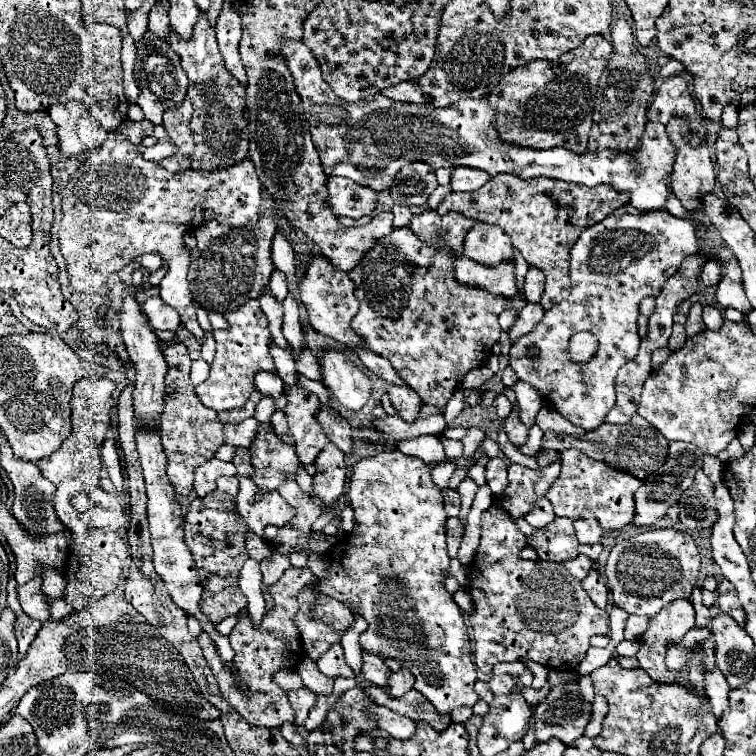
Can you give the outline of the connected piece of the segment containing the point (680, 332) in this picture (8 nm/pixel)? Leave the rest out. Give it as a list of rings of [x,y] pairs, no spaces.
[[[673,324],[673,332],[671,332],[671,338],[669,338],[669,350],[675,352],[675,350],[683,348],[685,340],[687,340],[685,326],[683,326],[683,324]]]

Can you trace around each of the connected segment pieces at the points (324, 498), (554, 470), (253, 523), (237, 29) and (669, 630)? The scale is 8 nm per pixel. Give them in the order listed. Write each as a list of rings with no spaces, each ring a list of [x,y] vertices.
[[[329,442],[327,448],[323,448],[315,460],[317,474],[313,476],[313,492],[315,496],[311,498],[313,504],[323,506],[323,504],[335,504],[337,498],[345,490],[345,462],[343,462],[343,452]]]
[[[521,464],[507,468],[509,472],[509,486],[503,490],[503,494],[493,496],[493,506],[503,508],[513,518],[523,518],[531,504],[535,504],[537,498],[543,498],[547,488],[553,484],[553,480],[561,472],[561,464],[549,464],[545,468],[525,468]]]
[[[241,478],[239,484],[241,484],[241,490],[237,496],[237,512],[243,516],[249,530],[259,532],[269,524],[281,528],[295,518],[295,508],[291,508],[279,496],[279,492],[271,492],[259,502],[249,502],[255,496],[255,486],[251,484],[249,478]]]
[[[225,2],[223,12],[219,14],[217,26],[217,42],[219,42],[219,50],[223,54],[227,72],[237,78],[239,84],[247,84],[247,74],[243,68],[243,62],[239,60],[239,38],[241,38],[241,24],[239,24],[239,14]]]
[[[675,600],[671,604],[665,604],[661,608],[659,614],[655,614],[651,620],[649,620],[649,628],[647,632],[643,634],[643,638],[639,640],[641,648],[637,652],[637,660],[639,660],[639,668],[643,668],[655,682],[677,682],[681,672],[671,672],[667,666],[665,666],[665,652],[667,652],[667,646],[669,644],[679,644],[685,636],[685,632],[689,632],[695,624],[695,610],[691,606],[691,602],[687,600]]]

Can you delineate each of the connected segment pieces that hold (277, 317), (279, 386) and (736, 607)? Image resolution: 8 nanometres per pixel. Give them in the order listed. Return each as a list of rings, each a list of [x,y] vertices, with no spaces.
[[[265,292],[261,298],[261,310],[269,320],[269,330],[275,344],[285,350],[291,351],[291,346],[282,334],[283,306],[271,296],[271,292]]]
[[[257,372],[253,384],[255,384],[257,392],[261,392],[263,396],[271,396],[271,398],[279,398],[285,388],[283,380],[271,372]]]
[[[723,580],[721,586],[719,586],[719,596],[717,596],[717,604],[719,608],[729,614],[731,618],[735,618],[735,622],[739,626],[745,624],[745,612],[741,610],[741,604],[739,604],[739,598],[737,598],[737,592],[735,592],[735,586],[729,582],[729,580]]]

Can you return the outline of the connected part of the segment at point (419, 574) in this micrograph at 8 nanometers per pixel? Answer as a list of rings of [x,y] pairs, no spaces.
[[[395,446],[381,450],[373,458],[365,458],[353,466],[349,480],[349,504],[355,512],[355,528],[327,554],[329,578],[315,578],[299,592],[299,612],[293,622],[301,634],[305,652],[319,660],[333,644],[341,642],[341,634],[331,630],[325,622],[313,620],[309,610],[317,604],[317,598],[329,596],[349,606],[353,614],[361,614],[367,620],[367,630],[361,634],[361,650],[381,658],[399,660],[415,676],[413,688],[421,692],[441,714],[453,712],[457,706],[473,706],[479,696],[473,690],[475,664],[471,658],[471,642],[465,620],[453,596],[445,590],[445,578],[449,572],[449,556],[445,546],[445,520],[441,488],[431,480],[431,468],[419,458],[401,454]]]

